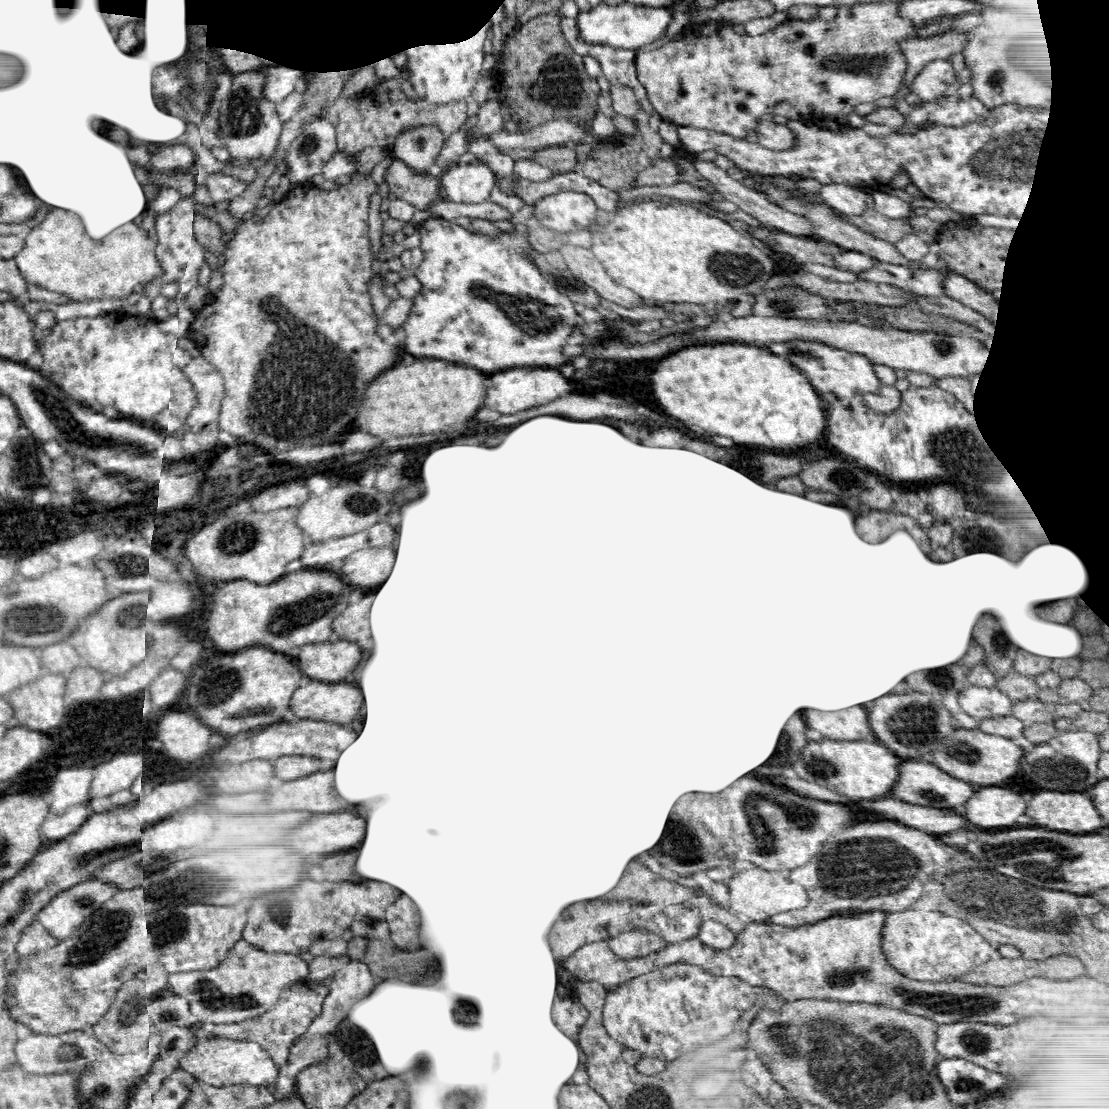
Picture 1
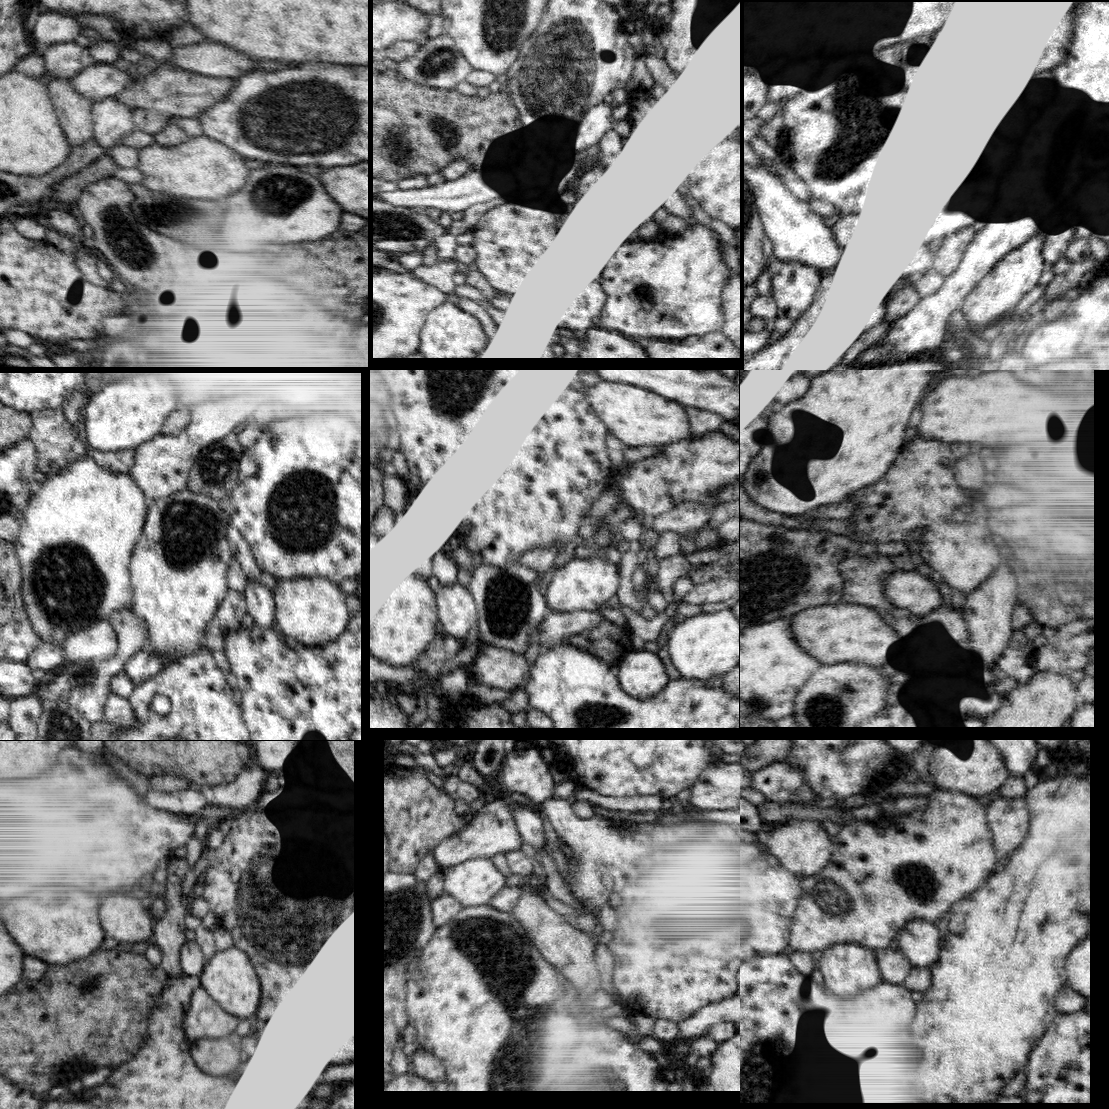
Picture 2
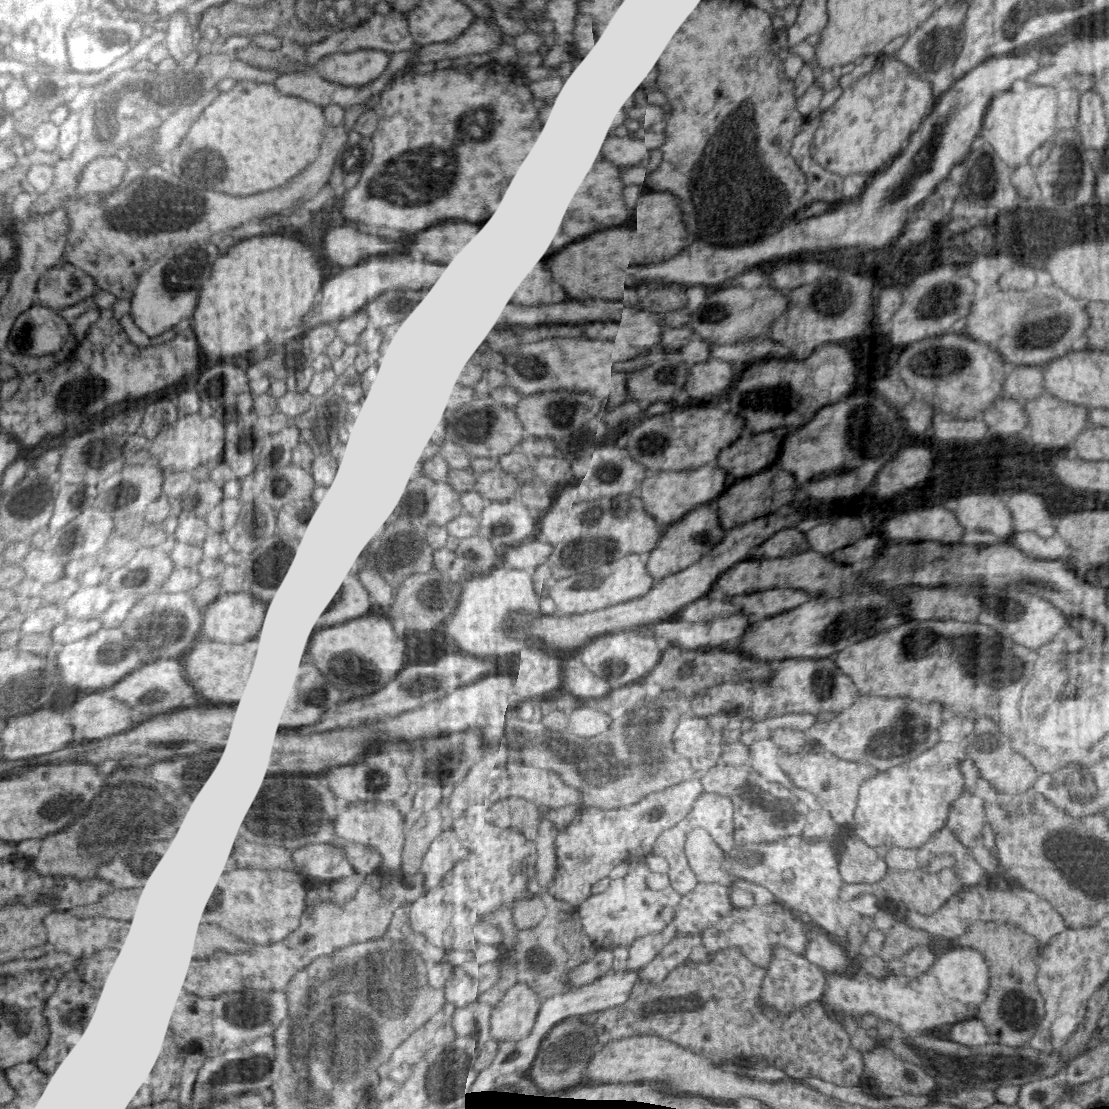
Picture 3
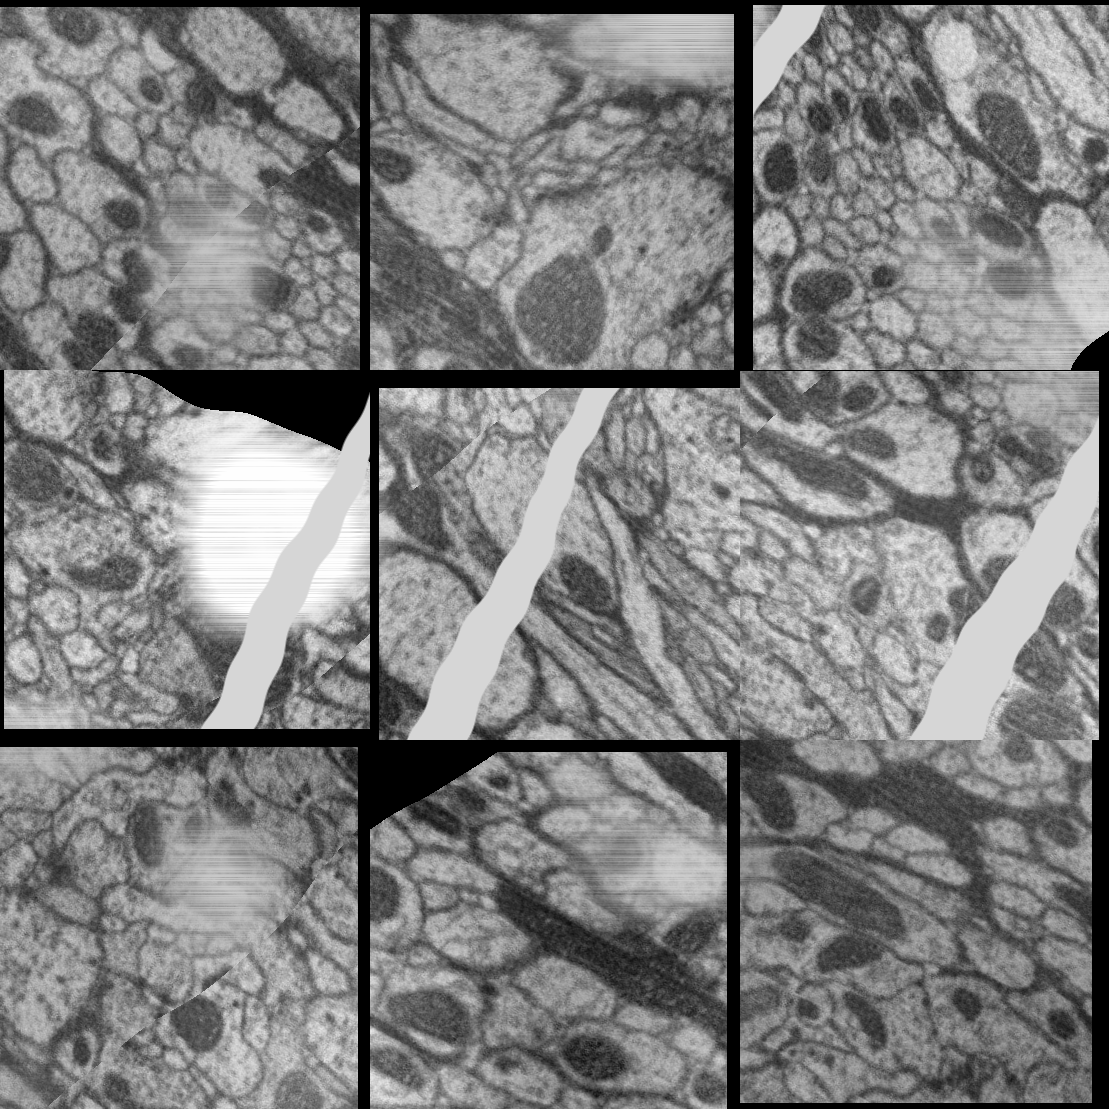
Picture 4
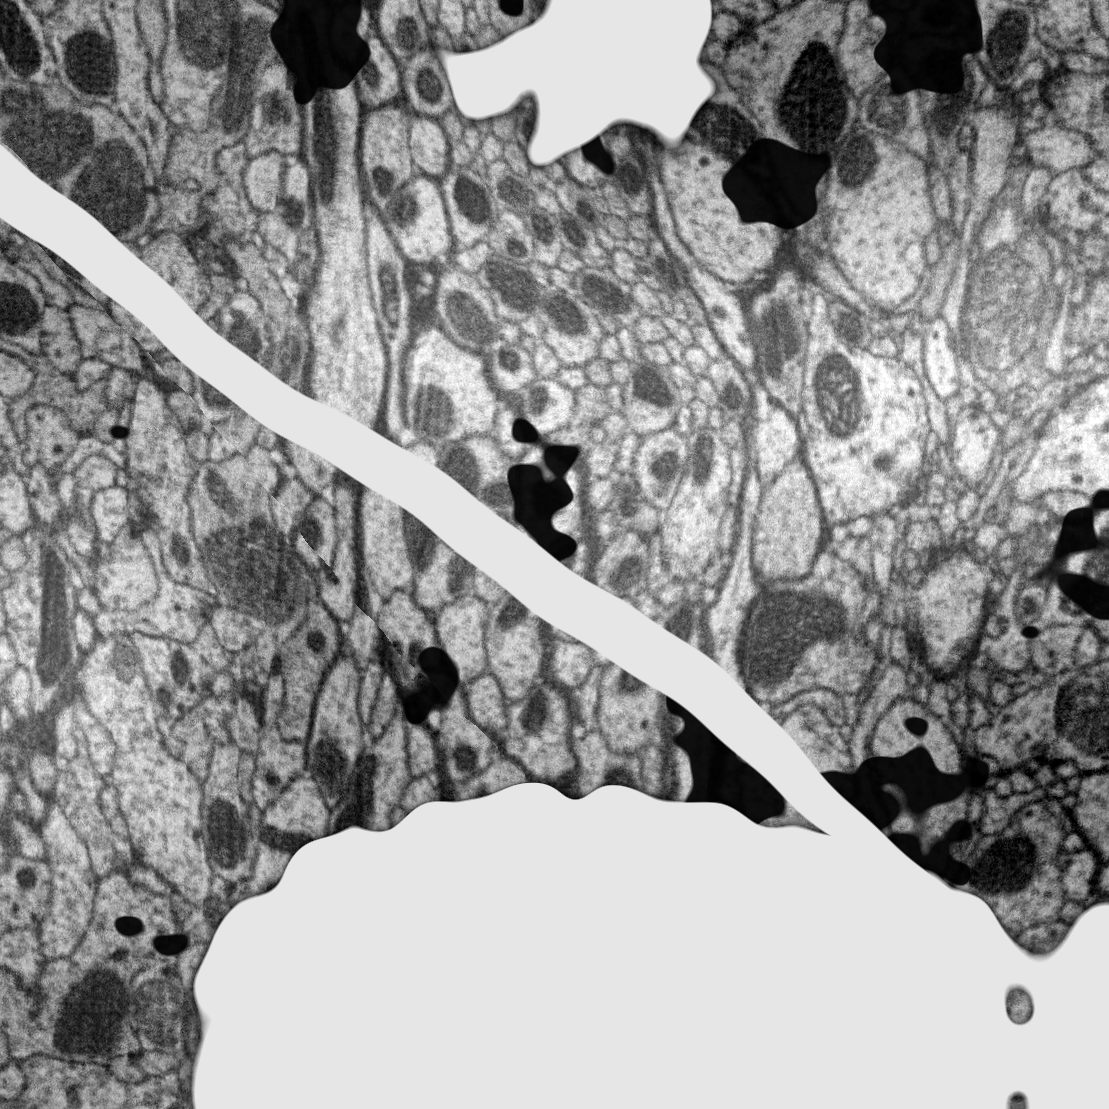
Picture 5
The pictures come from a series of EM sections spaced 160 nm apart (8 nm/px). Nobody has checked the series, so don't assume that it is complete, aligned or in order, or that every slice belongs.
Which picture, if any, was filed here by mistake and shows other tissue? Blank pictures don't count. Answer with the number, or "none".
2

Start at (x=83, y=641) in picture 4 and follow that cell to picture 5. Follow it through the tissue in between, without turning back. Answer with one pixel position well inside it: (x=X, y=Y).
(x=974, y=439)

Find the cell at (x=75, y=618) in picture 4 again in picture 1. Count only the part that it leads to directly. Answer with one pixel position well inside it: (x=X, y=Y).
(x=419, y=149)

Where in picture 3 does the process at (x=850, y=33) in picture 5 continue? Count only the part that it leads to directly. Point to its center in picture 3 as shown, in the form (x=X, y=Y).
(x=103, y=174)

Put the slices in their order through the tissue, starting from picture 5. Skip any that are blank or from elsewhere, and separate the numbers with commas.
5, 3, 1, 4

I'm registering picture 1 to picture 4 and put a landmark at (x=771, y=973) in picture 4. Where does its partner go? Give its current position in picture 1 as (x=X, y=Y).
(x=120, y=974)

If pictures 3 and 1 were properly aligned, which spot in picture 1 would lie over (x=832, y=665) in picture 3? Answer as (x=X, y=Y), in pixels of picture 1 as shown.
(x=258, y=916)

